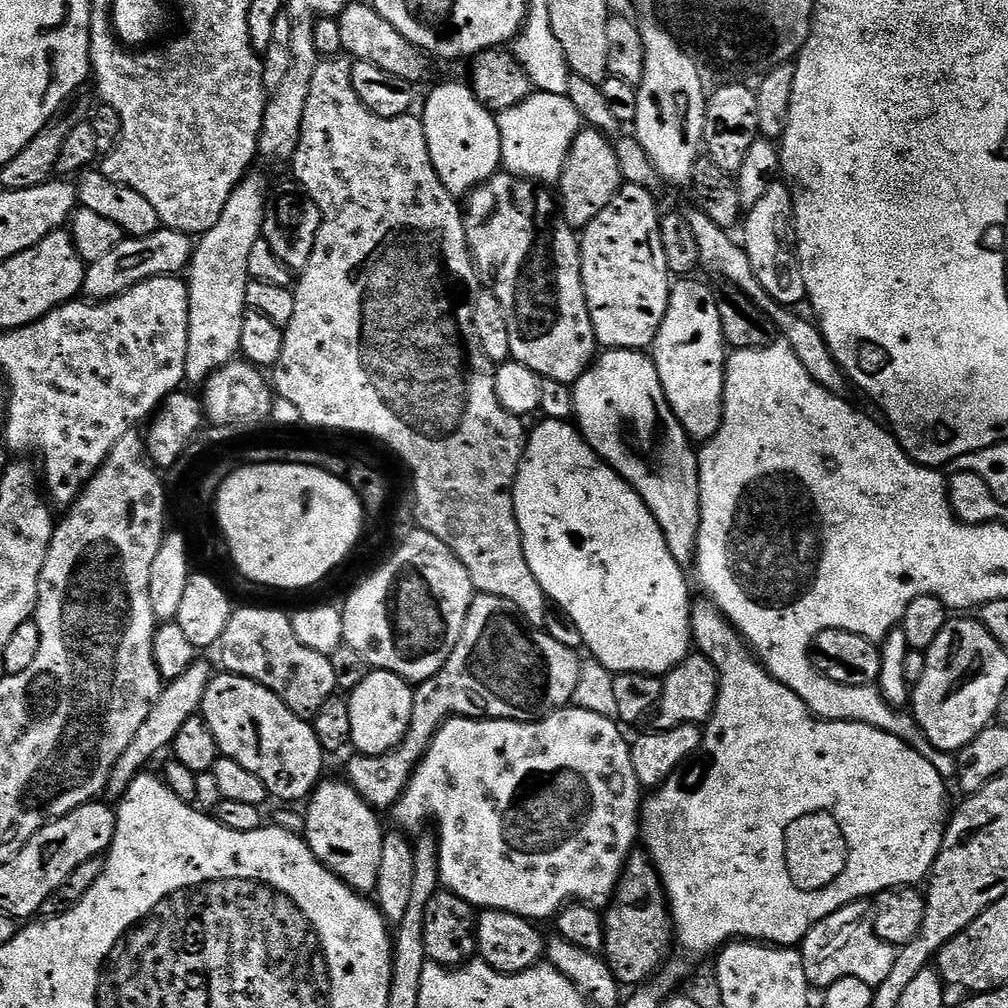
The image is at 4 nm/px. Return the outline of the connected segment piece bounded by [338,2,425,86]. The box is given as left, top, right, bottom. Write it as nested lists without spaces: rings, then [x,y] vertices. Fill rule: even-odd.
[[[349,2],[338,18],[338,31],[342,37],[344,52],[353,61],[378,66],[378,70],[386,70],[386,74],[394,74],[394,78],[402,78],[412,86],[416,86],[423,78],[425,57],[420,49],[402,38],[402,34],[398,34],[398,30],[394,30],[394,26],[390,26],[390,22],[386,22],[386,18],[382,18],[371,3]]]

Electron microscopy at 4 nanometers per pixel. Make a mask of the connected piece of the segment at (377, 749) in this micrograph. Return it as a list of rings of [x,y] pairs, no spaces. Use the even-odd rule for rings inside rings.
[[[379,670],[369,671],[366,678],[352,692],[347,693],[346,699],[350,706],[350,734],[352,735],[351,747],[362,756],[381,756],[391,748],[397,748],[410,726],[410,718],[414,710],[413,685],[403,680],[393,672],[382,672]]]

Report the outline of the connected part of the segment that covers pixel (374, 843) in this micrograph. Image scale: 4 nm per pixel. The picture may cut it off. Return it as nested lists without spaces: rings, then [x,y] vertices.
[[[321,779],[306,801],[308,813],[304,816],[302,835],[308,842],[308,849],[353,892],[375,893],[378,866],[382,866],[385,825],[380,825],[376,817],[379,815],[361,799],[351,784],[343,779],[328,779]]]

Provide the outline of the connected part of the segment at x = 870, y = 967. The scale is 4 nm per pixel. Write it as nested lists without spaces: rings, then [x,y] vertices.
[[[867,903],[847,904],[805,934],[798,951],[804,973],[813,989],[823,990],[842,978],[858,978],[858,982],[873,986],[886,982],[890,970],[894,970],[897,949],[891,944],[883,944],[878,938],[873,915],[873,909]]]

